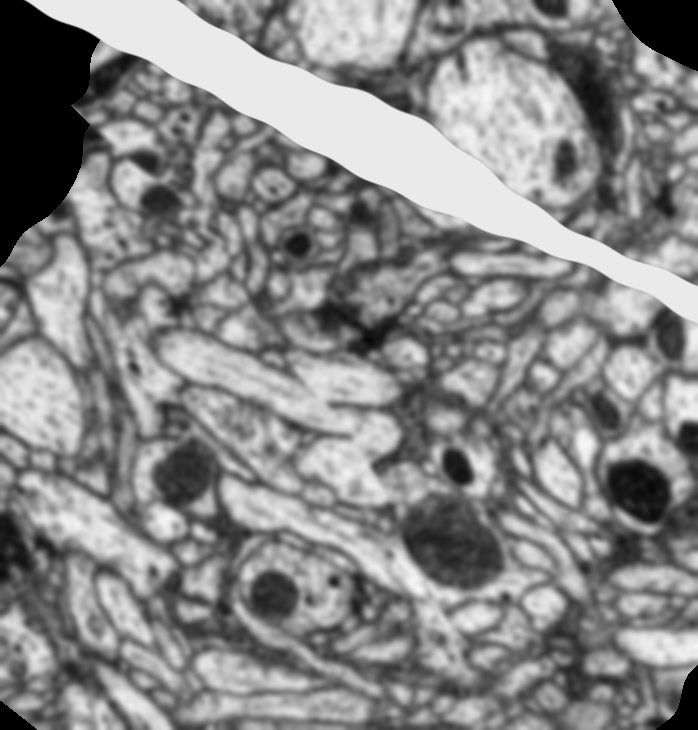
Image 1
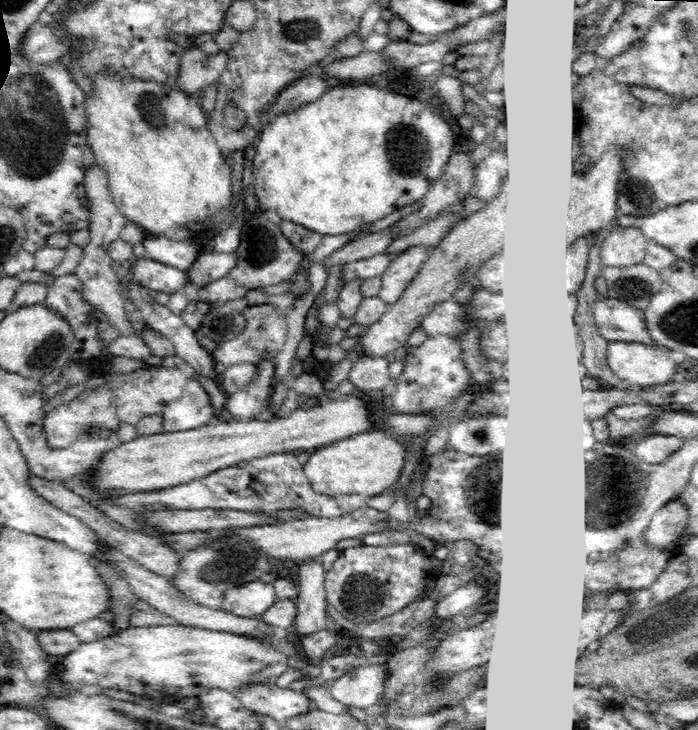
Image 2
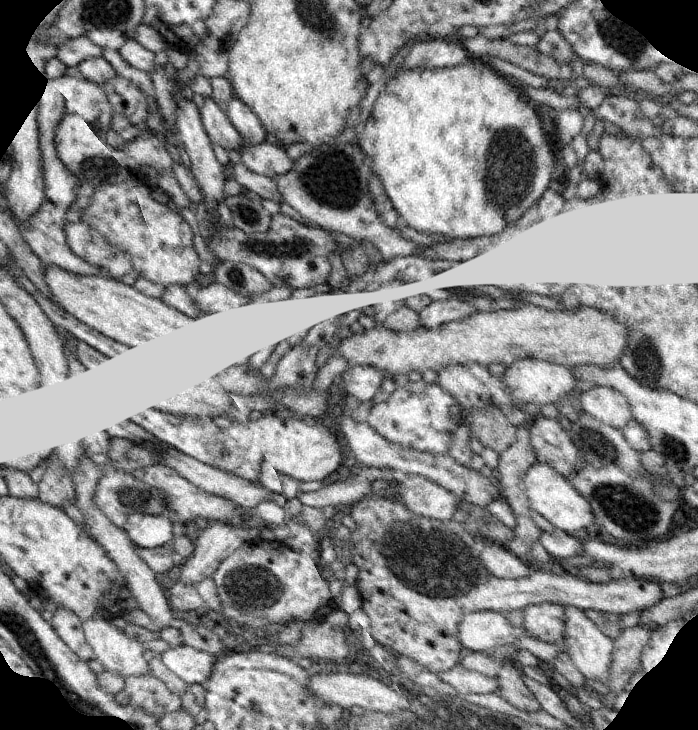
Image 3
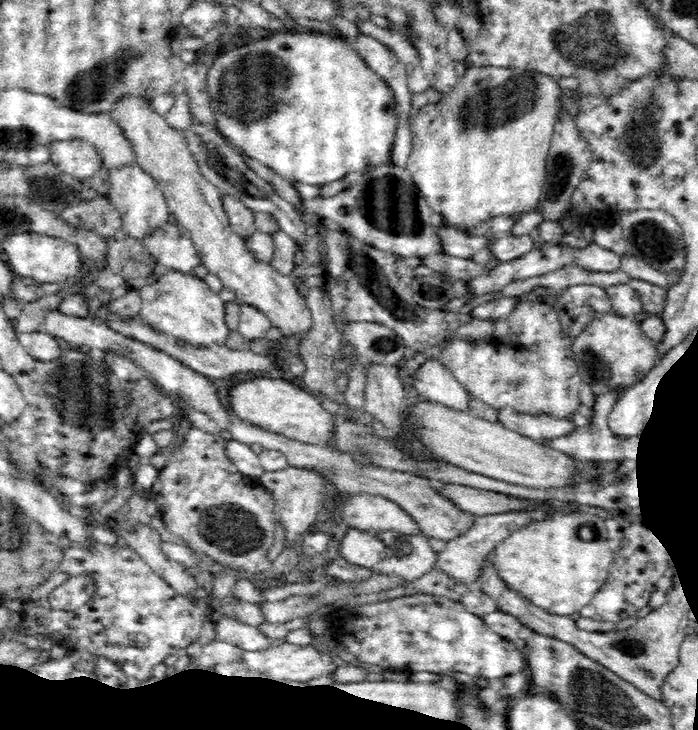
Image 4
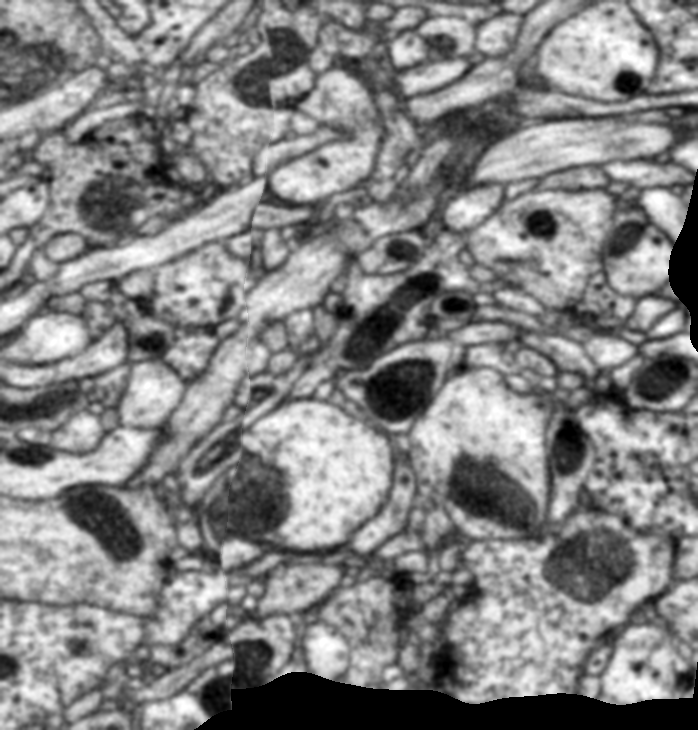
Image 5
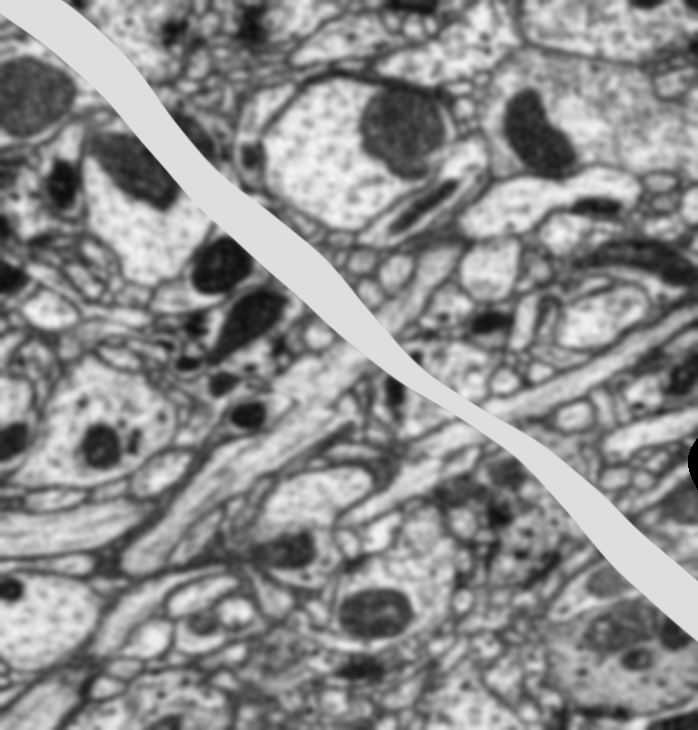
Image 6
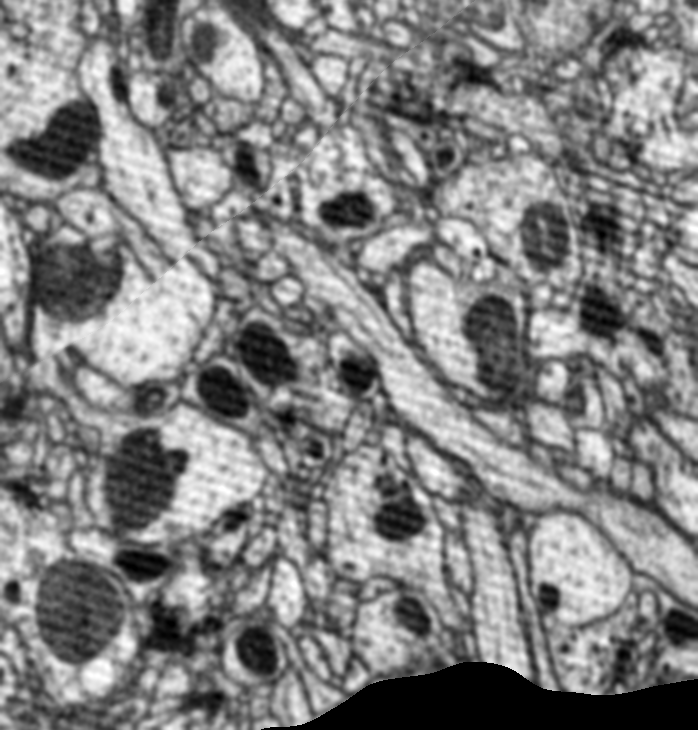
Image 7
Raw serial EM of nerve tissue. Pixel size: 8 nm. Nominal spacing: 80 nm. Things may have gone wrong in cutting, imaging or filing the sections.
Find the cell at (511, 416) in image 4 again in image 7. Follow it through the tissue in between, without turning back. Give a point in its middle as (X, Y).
(458, 562)

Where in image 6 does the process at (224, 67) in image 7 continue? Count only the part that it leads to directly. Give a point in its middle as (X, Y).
(600, 320)

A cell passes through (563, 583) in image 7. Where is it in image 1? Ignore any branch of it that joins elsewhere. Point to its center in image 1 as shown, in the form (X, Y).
(34, 392)

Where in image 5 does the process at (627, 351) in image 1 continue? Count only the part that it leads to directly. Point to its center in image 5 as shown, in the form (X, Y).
(84, 430)

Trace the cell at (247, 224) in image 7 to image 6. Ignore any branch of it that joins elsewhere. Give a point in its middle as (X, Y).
(396, 272)

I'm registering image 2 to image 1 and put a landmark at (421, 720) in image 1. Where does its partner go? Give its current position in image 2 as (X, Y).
(622, 630)

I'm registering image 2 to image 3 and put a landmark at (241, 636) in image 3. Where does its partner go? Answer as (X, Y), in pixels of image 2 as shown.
(378, 645)

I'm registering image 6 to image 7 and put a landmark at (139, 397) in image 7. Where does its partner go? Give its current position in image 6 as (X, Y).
(254, 152)

